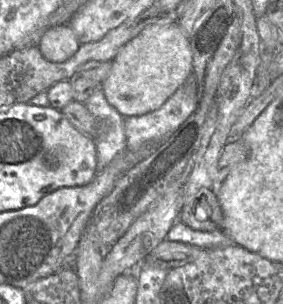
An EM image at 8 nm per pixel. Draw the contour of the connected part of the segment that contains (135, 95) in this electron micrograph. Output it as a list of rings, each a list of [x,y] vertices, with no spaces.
[[[162,17],[147,25],[136,37],[126,43],[111,61],[111,71],[102,81],[101,90],[108,103],[121,115],[127,117],[147,114],[166,102],[192,73],[193,53],[189,44],[189,36],[179,26],[179,19]]]

